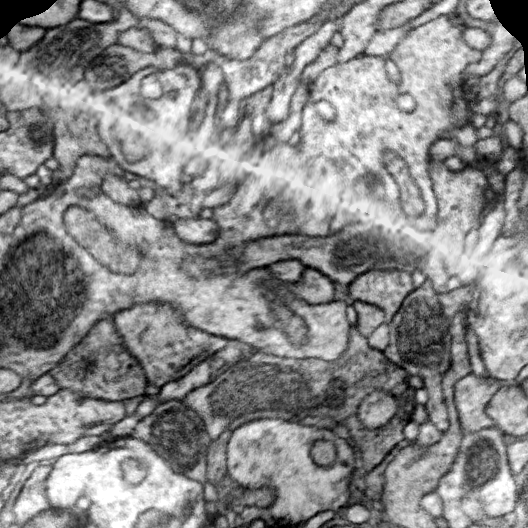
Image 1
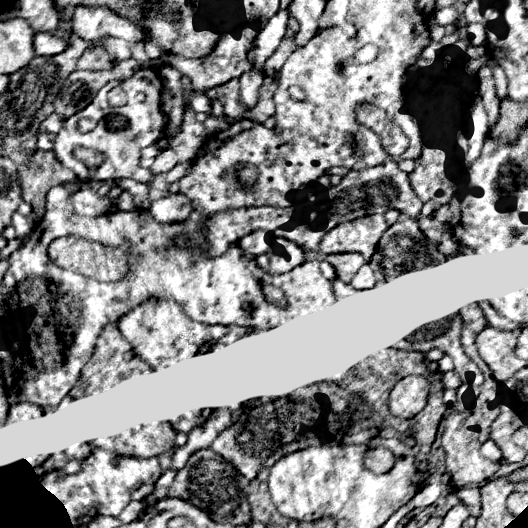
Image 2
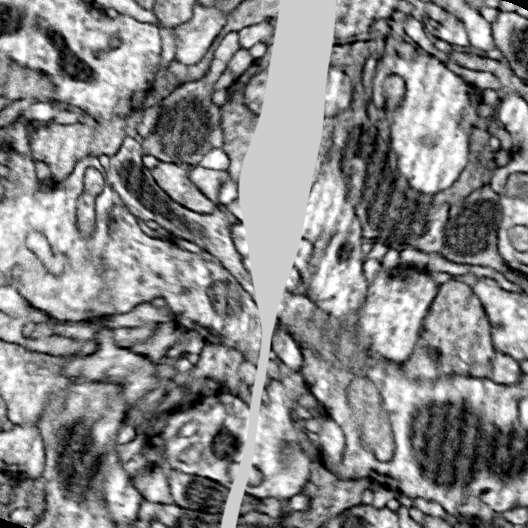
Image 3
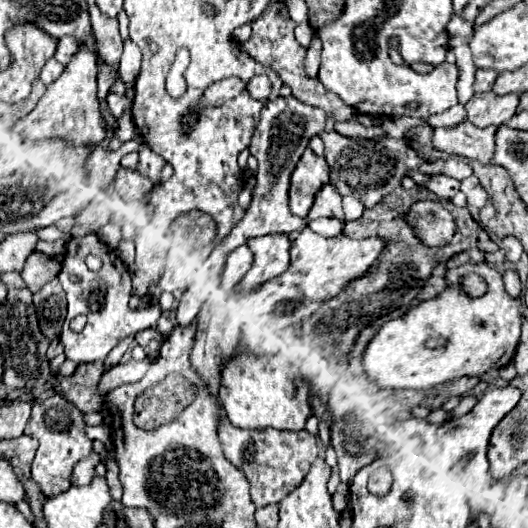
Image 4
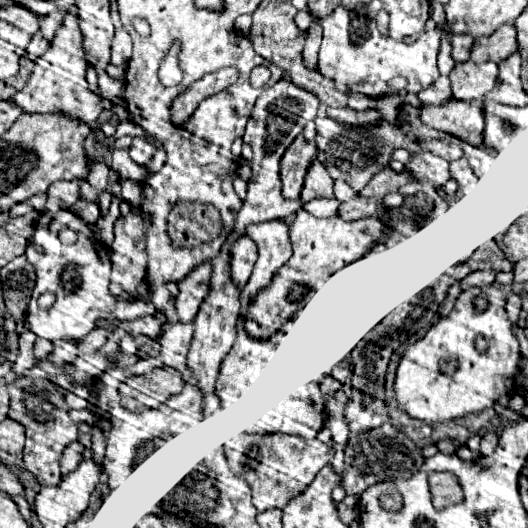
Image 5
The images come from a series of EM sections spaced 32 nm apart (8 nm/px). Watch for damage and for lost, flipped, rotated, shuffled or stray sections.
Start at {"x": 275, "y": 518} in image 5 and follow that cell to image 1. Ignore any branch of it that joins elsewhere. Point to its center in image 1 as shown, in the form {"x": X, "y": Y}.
{"x": 44, "y": 385}

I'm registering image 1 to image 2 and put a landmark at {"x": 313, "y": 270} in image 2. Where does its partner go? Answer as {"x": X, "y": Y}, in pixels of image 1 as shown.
{"x": 339, "y": 311}

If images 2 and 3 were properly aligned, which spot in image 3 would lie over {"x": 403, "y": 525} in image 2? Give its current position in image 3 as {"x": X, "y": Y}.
{"x": 445, "y": 45}

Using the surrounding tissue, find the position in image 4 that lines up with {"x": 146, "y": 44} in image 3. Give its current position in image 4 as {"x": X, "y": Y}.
{"x": 434, "y": 98}

